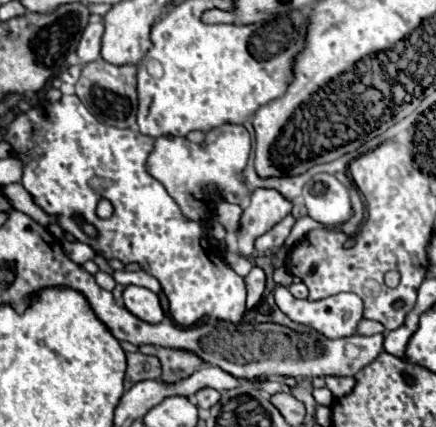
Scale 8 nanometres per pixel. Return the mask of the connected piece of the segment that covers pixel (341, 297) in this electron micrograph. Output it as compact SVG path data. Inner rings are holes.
M276 285L274 289L274 299L276 305L296 323L310 327L312 331L328 337L328 339L340 339L340 337L350 337L356 329L356 323L362 319L362 299L354 293L338 293L320 301L308 301L308 299L296 299L290 295L290 291L282 285Z

